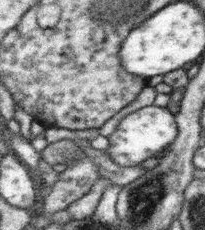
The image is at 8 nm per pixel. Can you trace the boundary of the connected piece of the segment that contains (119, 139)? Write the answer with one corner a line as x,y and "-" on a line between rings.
148,105
122,118
116,129
107,136
107,155
111,161
120,167
134,167
152,155
160,153
177,138
177,124
174,114
165,107

